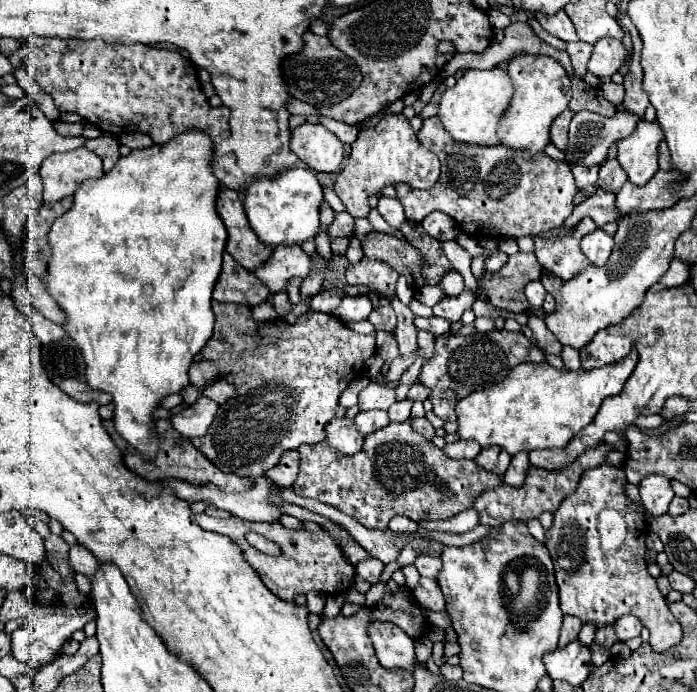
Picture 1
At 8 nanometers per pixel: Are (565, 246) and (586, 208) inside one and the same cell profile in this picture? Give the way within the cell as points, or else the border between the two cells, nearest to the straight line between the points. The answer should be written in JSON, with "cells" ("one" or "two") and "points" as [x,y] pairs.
{"cells":"two","points":[[546,234],[548,237],[564,236],[564,233],[569,233],[586,217],[591,218],[598,227]]}

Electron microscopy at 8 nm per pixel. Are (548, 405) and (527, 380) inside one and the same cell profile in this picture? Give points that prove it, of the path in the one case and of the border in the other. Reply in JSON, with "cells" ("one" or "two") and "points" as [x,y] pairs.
{"cells":"one","points":[[540,393]]}

